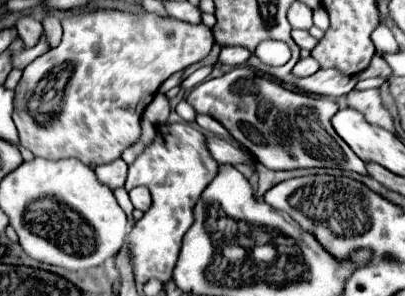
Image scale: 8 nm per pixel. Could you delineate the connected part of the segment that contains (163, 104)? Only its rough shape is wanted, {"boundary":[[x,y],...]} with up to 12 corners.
{"boundary":[[157,93],[145,117],[157,125],[169,117],[169,99]]}

